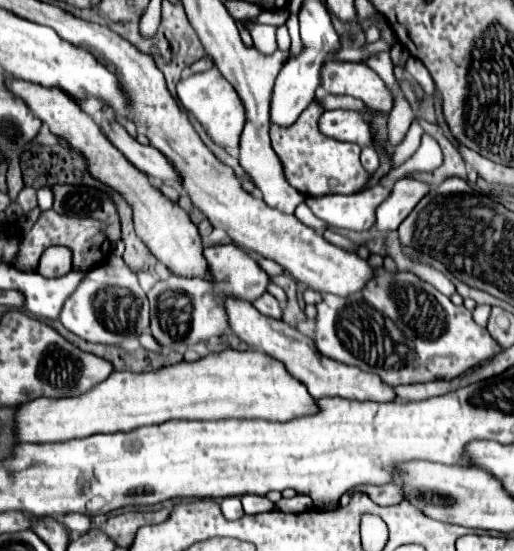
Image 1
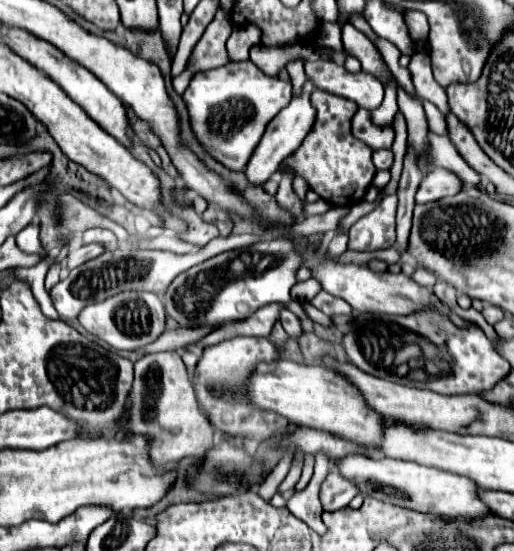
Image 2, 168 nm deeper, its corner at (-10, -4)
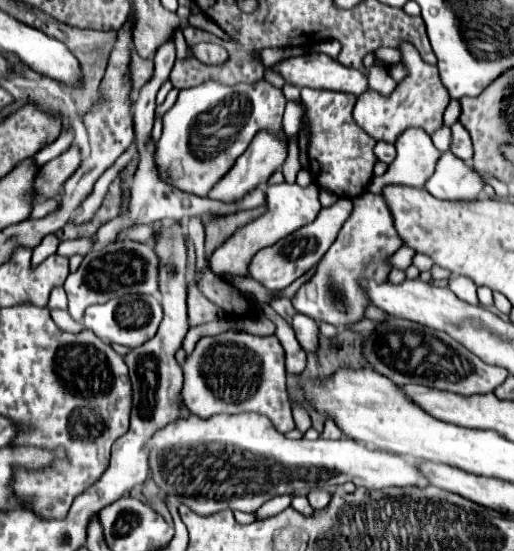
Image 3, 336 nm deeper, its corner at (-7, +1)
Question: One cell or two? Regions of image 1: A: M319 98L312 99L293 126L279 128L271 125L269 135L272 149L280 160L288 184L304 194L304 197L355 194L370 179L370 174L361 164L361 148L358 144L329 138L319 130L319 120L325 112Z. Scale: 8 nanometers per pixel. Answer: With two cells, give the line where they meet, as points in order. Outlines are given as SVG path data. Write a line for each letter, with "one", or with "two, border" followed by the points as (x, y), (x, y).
A: one

